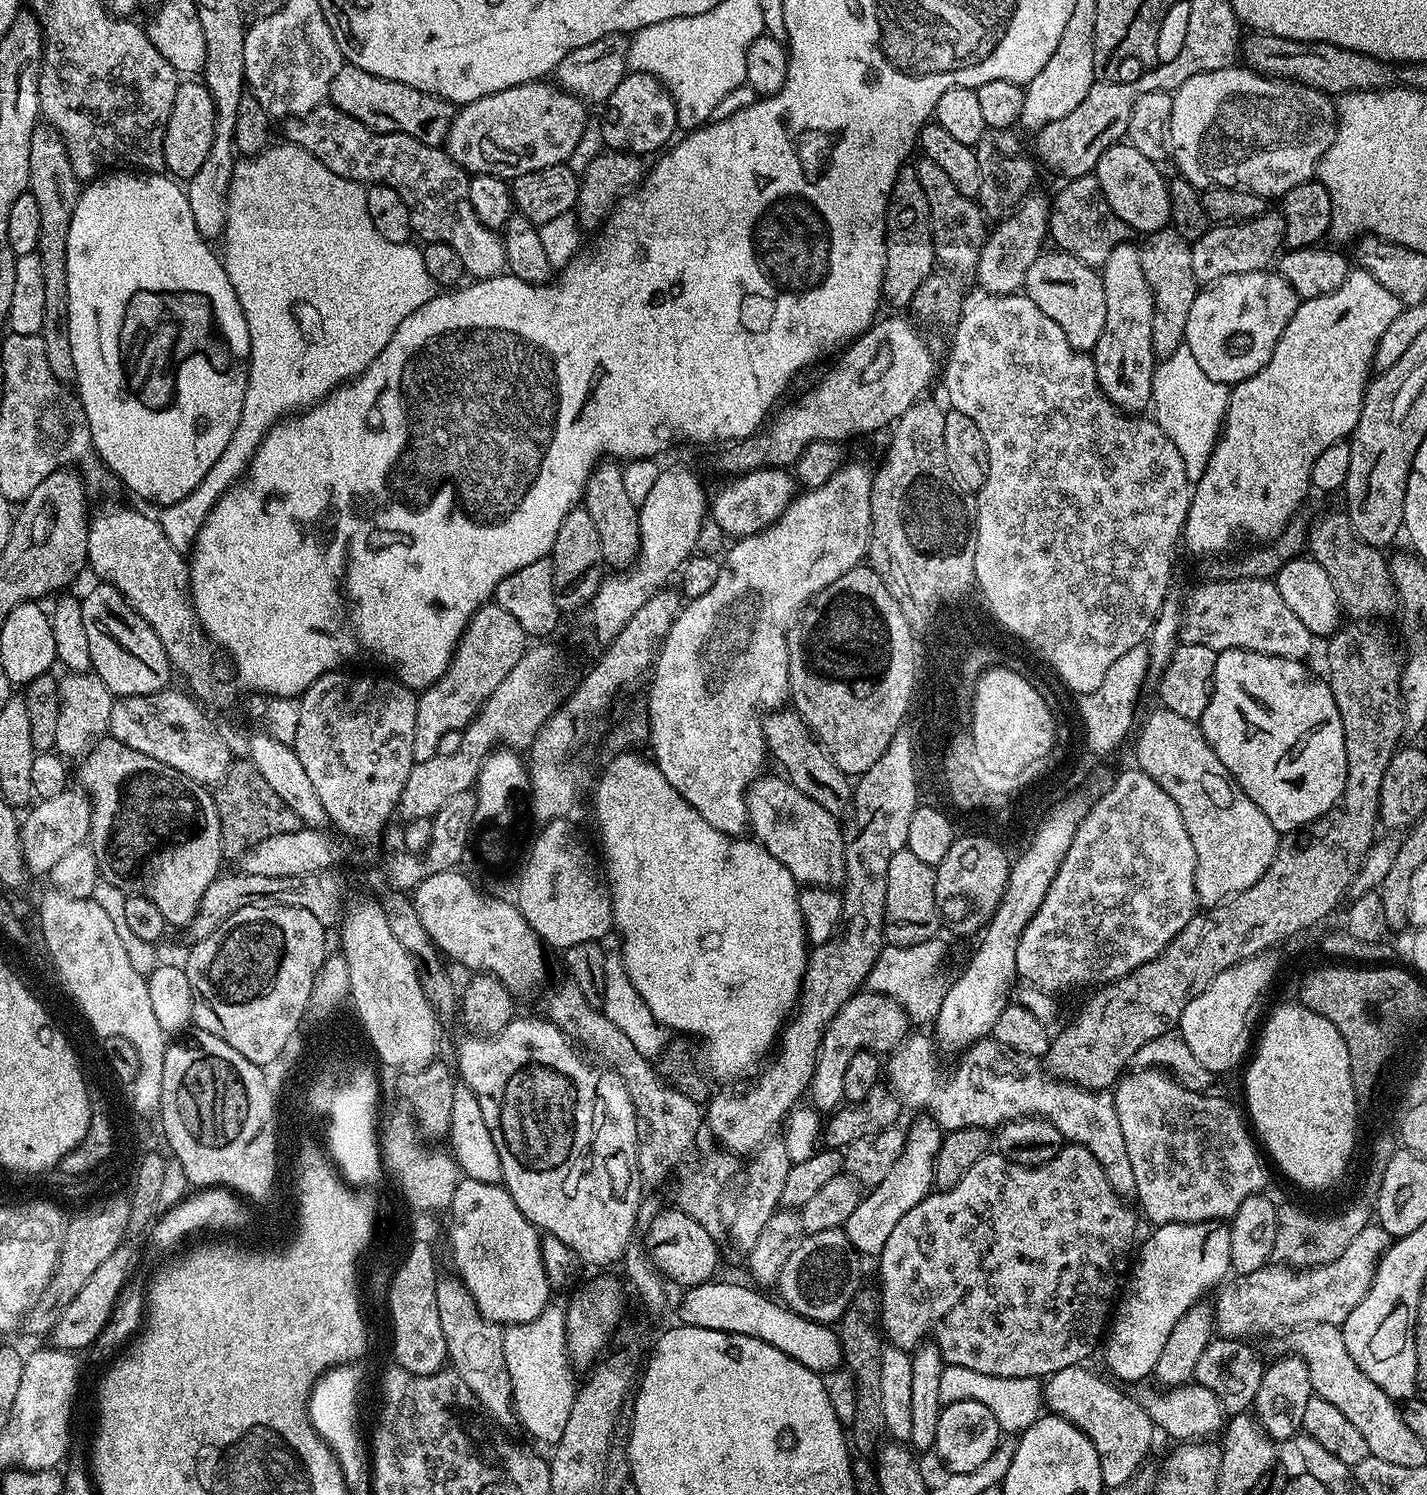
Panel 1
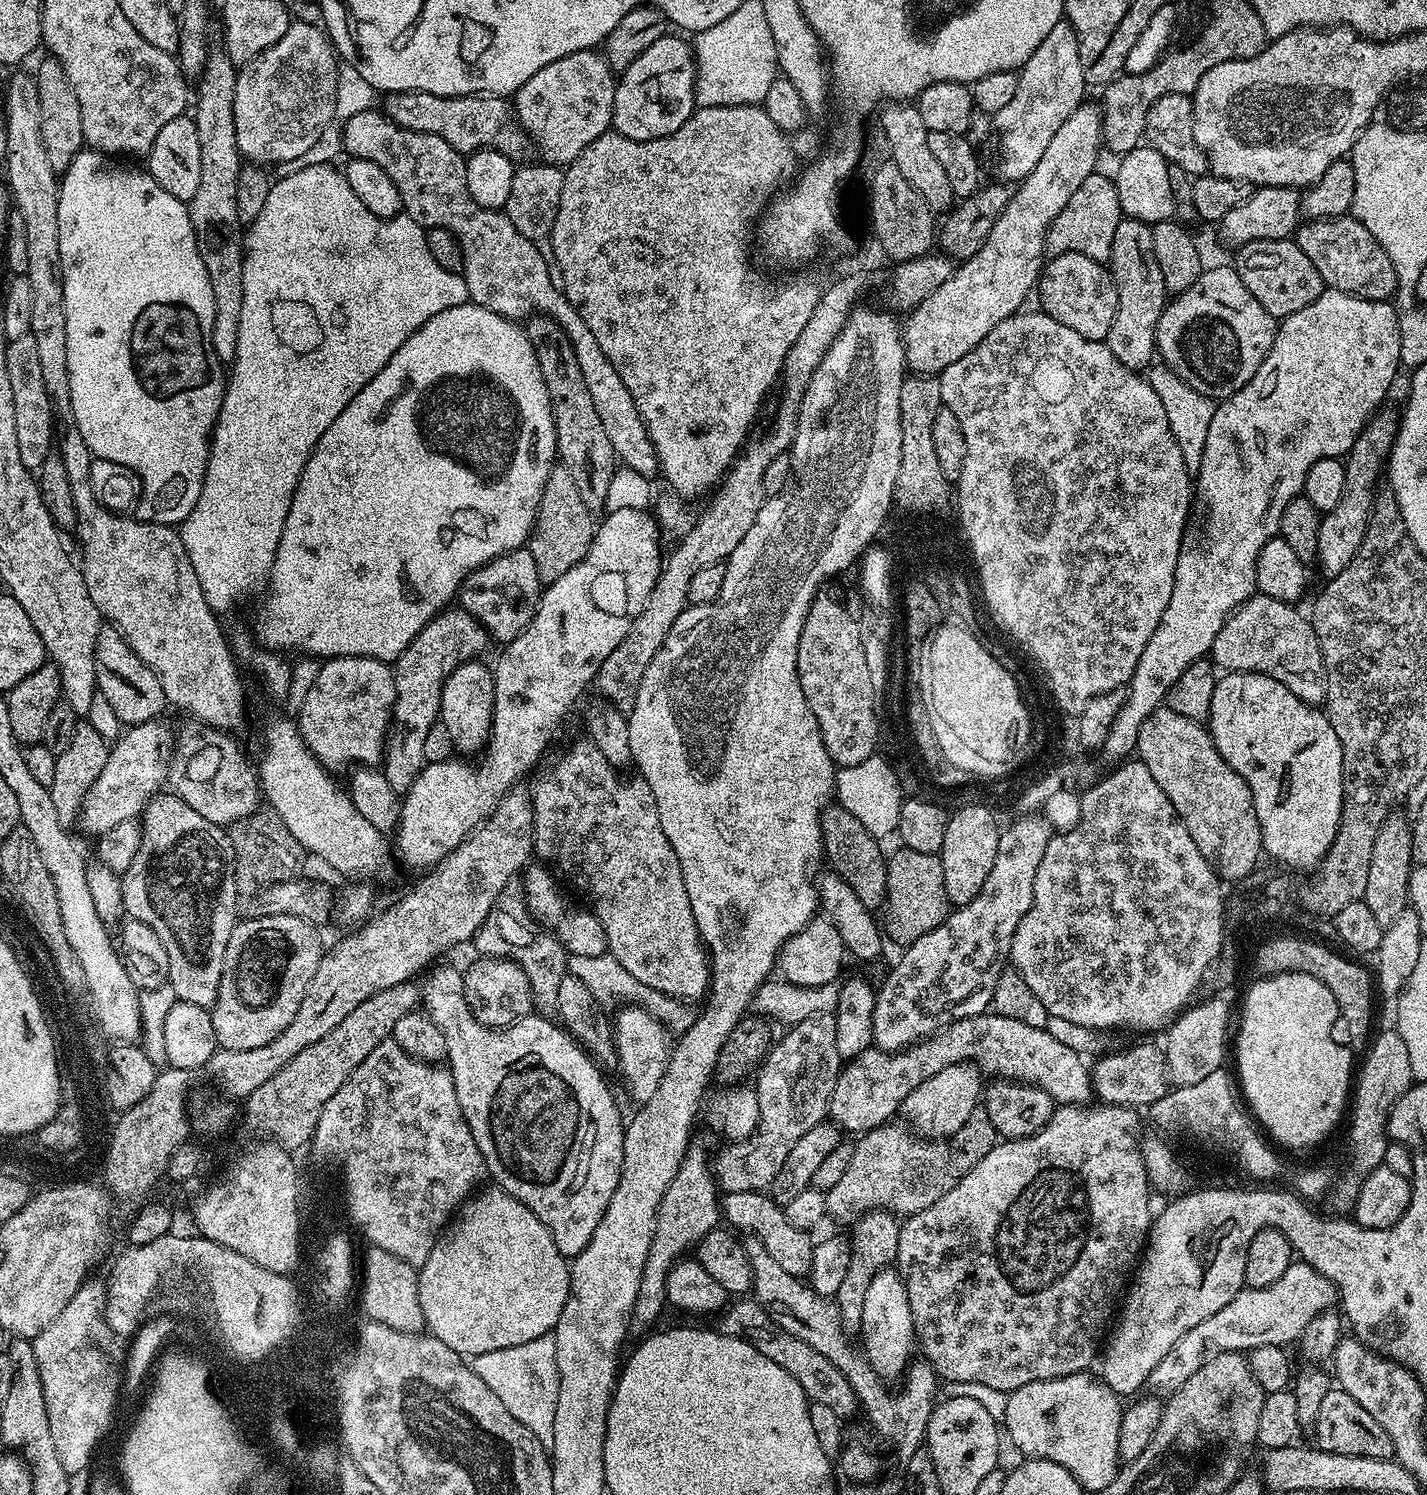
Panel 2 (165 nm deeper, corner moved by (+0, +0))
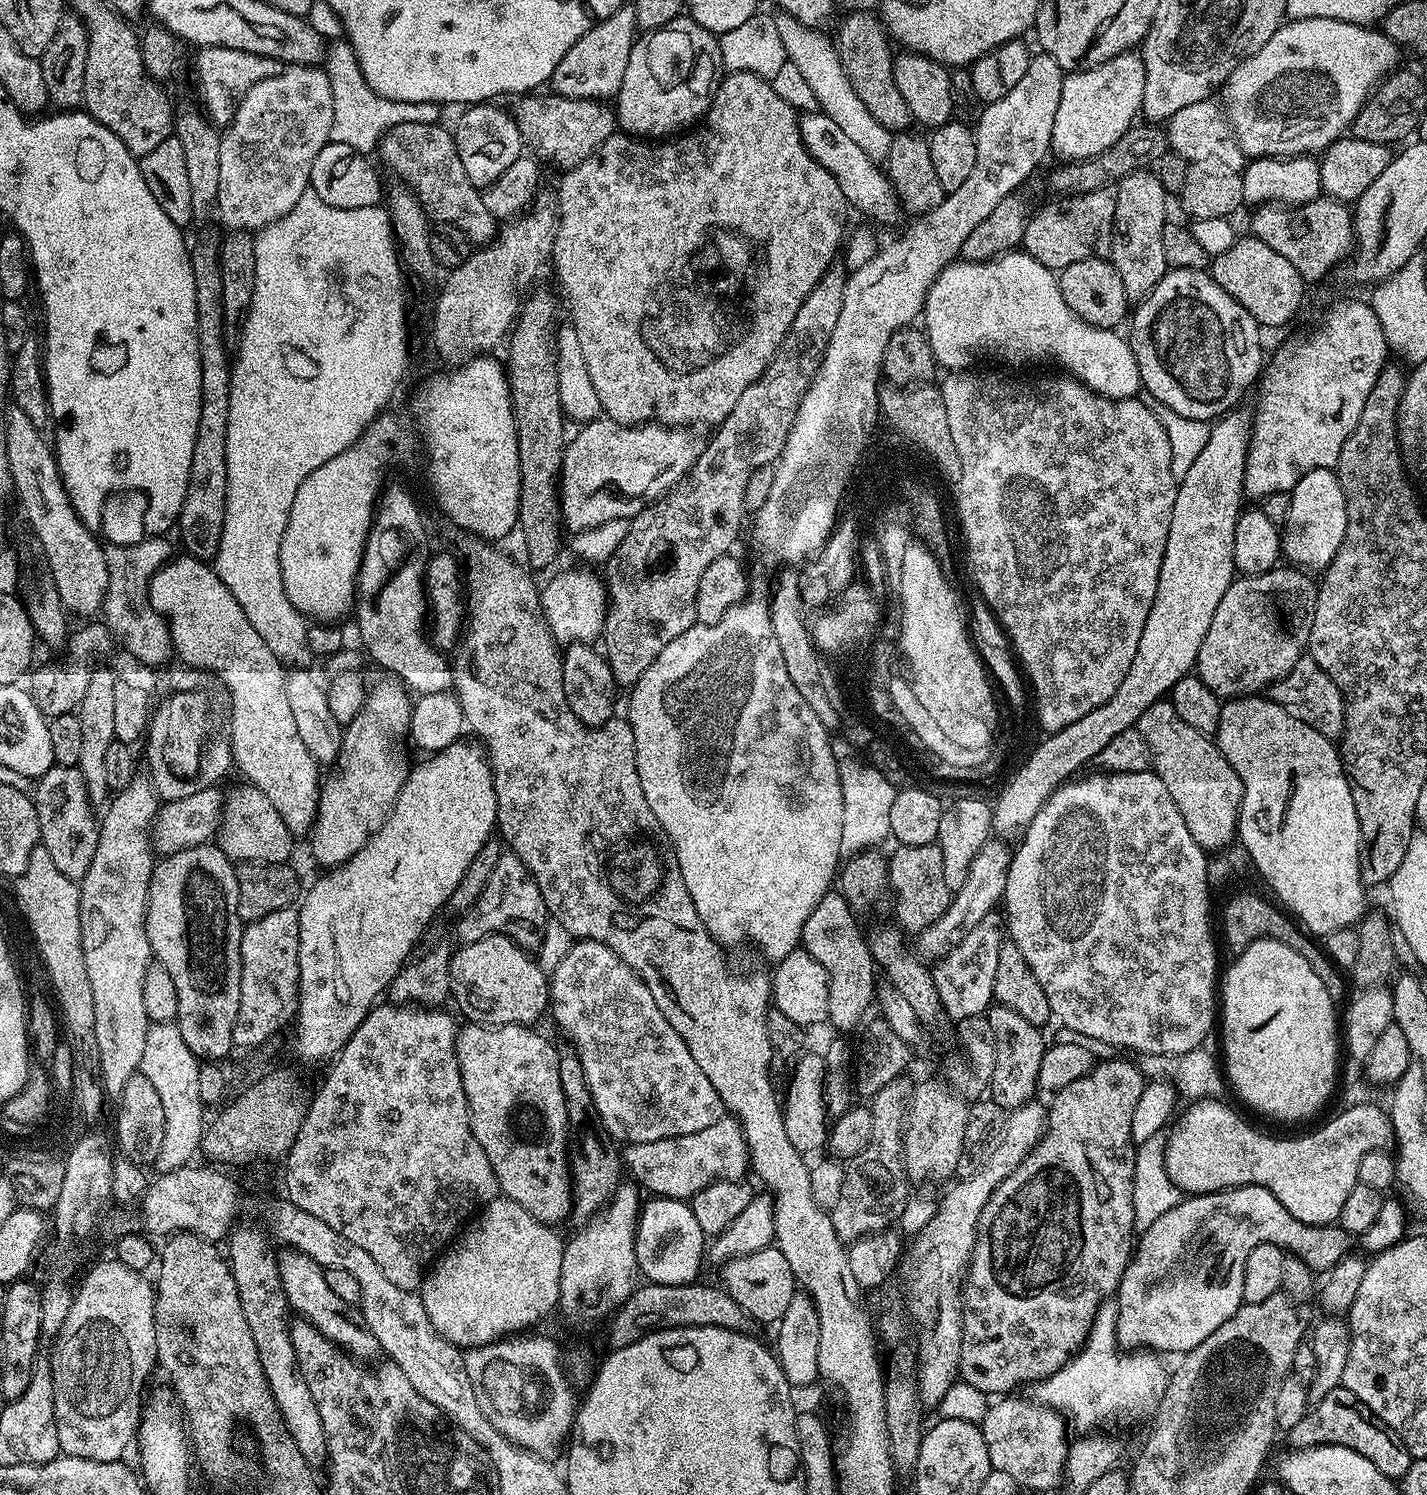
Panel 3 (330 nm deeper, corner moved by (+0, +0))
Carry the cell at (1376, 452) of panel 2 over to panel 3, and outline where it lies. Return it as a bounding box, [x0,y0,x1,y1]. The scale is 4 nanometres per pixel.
[1194,566,1317,696]

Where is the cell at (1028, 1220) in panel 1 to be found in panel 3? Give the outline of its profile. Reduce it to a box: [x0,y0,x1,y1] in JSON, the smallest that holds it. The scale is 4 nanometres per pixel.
[959,1058,1146,1394]

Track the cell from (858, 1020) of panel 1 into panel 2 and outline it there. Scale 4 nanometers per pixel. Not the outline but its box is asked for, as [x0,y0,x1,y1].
[710,1012,842,1194]

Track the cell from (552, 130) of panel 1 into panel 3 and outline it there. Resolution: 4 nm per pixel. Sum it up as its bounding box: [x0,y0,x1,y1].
[550,2,638,101]

